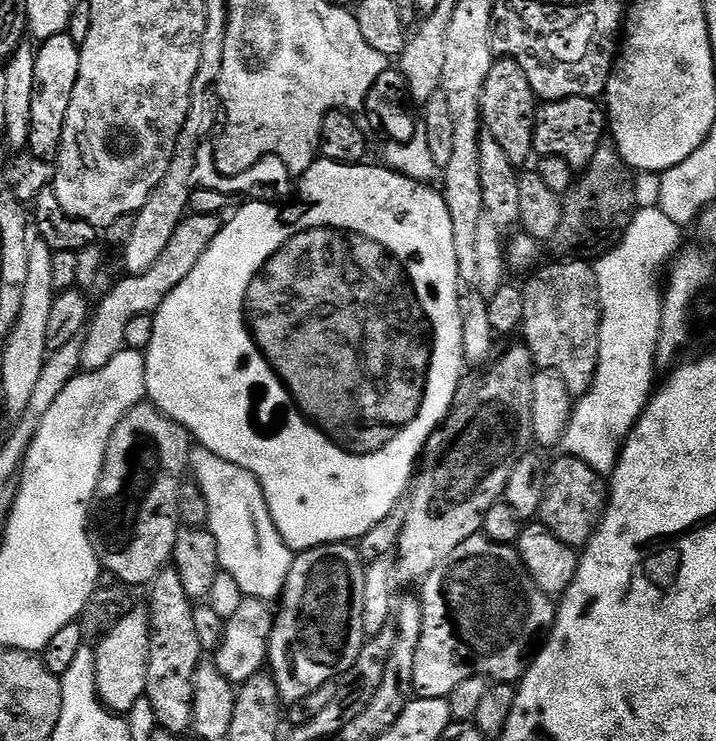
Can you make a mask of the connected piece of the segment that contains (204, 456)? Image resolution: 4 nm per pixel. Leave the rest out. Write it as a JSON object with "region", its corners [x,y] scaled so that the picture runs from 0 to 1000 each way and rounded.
{"region":[[[278,602],[270,603],[263,623],[267,641],[288,672],[288,683],[293,683],[288,713],[299,721],[299,731],[304,731],[310,771],[321,775],[321,780],[327,780],[327,785],[338,791],[342,806],[390,811],[405,775],[411,745],[394,726],[394,721],[388,721],[383,699],[377,699],[366,656],[355,645],[355,640]]]}

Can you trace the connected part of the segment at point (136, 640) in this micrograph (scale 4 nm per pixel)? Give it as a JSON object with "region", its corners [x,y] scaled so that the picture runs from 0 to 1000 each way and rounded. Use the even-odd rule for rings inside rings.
{"region":[[[186,819],[173,827],[152,853],[133,870],[134,924],[140,945],[148,955],[163,964],[179,964],[190,949],[203,943],[204,904],[209,888],[209,845],[207,822]]]}

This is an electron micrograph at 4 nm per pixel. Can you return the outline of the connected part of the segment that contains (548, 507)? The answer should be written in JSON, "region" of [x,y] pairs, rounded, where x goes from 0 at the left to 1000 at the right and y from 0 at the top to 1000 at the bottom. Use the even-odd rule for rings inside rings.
{"region":[[[778,614],[777,622],[765,626],[763,661],[757,665],[757,683],[751,692],[753,706],[763,709],[791,737],[814,741],[838,711],[844,688],[849,683],[851,655],[818,623],[800,615]]]}

